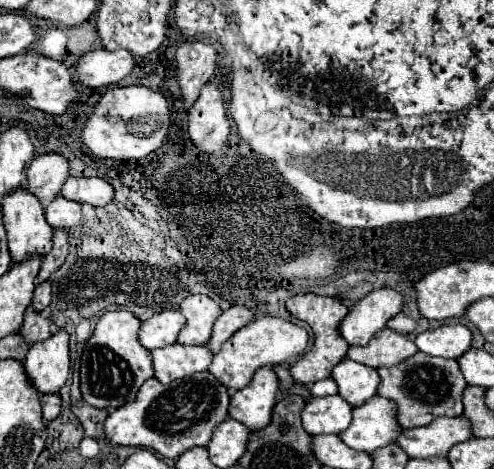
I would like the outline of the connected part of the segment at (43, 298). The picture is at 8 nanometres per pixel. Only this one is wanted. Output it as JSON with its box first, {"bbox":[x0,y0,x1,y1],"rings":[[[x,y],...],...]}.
{"bbox":[31,281,51,313],"rings":[[[45,281],[45,283],[39,283],[39,285],[37,285],[31,307],[33,307],[33,311],[37,311],[37,313],[45,313],[47,307],[49,307],[49,303],[51,303],[51,283]]]}

